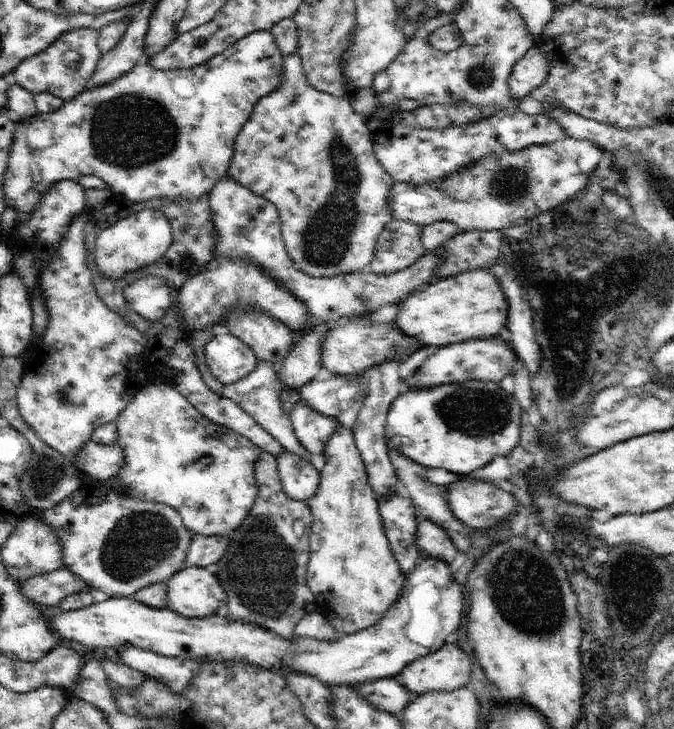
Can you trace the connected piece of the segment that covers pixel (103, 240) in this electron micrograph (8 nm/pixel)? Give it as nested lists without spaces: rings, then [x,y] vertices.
[[[146,208],[124,219],[113,221],[108,230],[98,233],[95,242],[95,261],[102,276],[110,280],[126,278],[126,272],[135,271],[158,262],[171,245],[173,230],[160,209]]]

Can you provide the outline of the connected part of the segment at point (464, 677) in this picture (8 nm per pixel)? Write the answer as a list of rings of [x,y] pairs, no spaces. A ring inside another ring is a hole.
[[[457,643],[444,644],[434,654],[419,658],[408,665],[398,676],[393,677],[400,686],[404,686],[413,697],[430,691],[446,691],[465,687],[472,674],[472,661],[467,653]]]

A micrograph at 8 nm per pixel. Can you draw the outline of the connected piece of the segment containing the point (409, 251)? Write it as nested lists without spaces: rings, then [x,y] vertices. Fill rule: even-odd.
[[[392,219],[380,233],[373,252],[372,262],[366,270],[370,273],[388,276],[412,266],[427,253],[424,246],[422,246],[422,242],[420,242],[422,230],[424,230],[424,227],[415,222]]]

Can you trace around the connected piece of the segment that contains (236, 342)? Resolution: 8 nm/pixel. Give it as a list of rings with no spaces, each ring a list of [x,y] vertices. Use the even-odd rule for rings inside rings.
[[[216,331],[205,348],[206,366],[212,376],[224,385],[231,385],[246,378],[256,366],[258,358],[240,340],[227,331]]]

